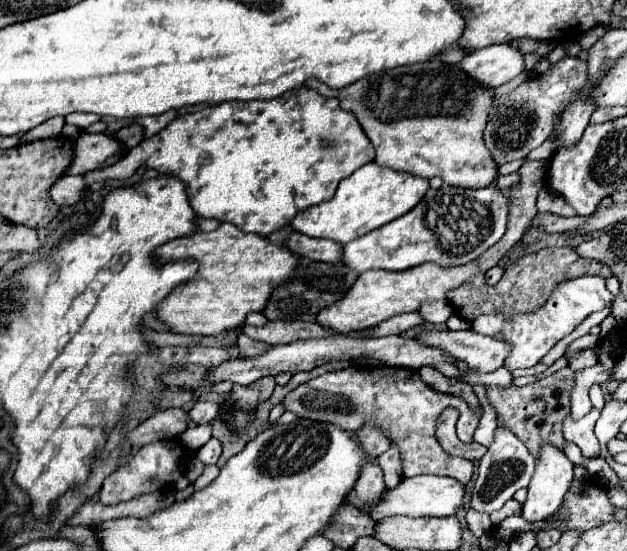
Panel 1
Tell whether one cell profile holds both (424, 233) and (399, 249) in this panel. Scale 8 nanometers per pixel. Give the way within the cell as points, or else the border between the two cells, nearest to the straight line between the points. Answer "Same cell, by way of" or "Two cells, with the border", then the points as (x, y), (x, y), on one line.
Same cell, by way of (431, 243)

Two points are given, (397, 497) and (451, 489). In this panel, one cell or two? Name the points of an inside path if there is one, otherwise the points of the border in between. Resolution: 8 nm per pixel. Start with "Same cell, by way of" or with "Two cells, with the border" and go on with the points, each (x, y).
Same cell, by way of (424, 496)

